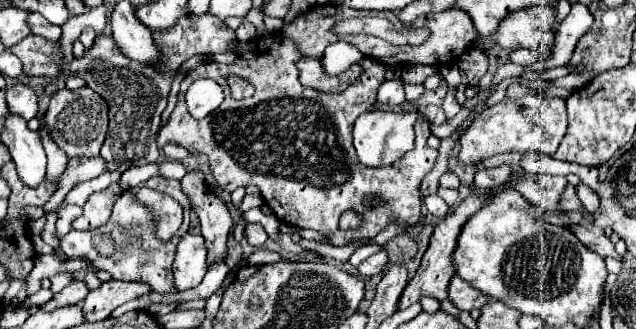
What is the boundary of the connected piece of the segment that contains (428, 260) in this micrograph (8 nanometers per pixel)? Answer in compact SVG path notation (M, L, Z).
M471 190L471 194L451 212L447 214L437 226L435 226L435 232L431 236L431 242L429 242L429 248L421 260L421 266L417 268L413 280L407 284L405 292L401 294L401 300L399 300L399 310L411 306L413 302L417 302L423 294L431 296L431 298L437 298L437 300L443 300L447 298L447 286L451 282L451 278L455 276L455 262L453 262L453 252L455 252L455 242L459 240L459 230L463 228L463 222L467 222L467 218L471 218L471 214L475 214L477 210L483 208L483 204L489 204L491 198L497 194L499 190Z

